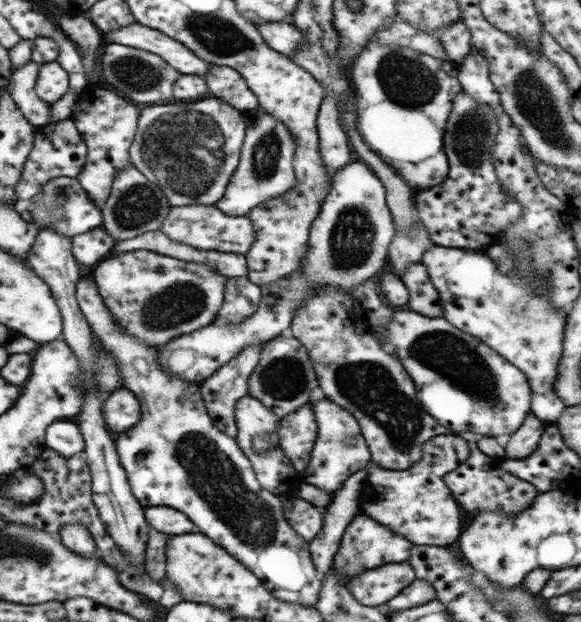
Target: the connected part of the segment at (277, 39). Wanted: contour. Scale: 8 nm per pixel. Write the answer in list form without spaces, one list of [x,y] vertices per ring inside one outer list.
[[[288,20],[266,21],[266,23],[258,25],[257,29],[270,48],[287,57],[294,51],[298,51],[298,47],[304,41],[304,34]]]

